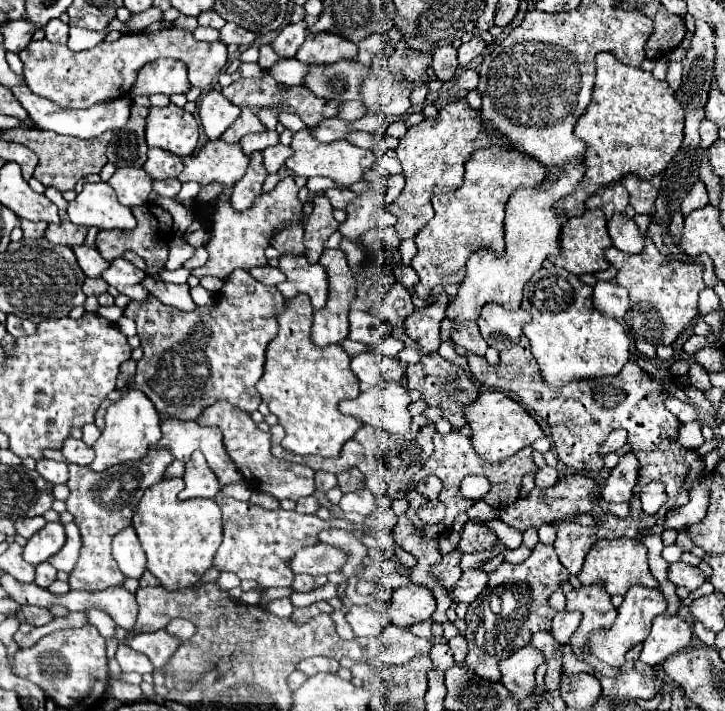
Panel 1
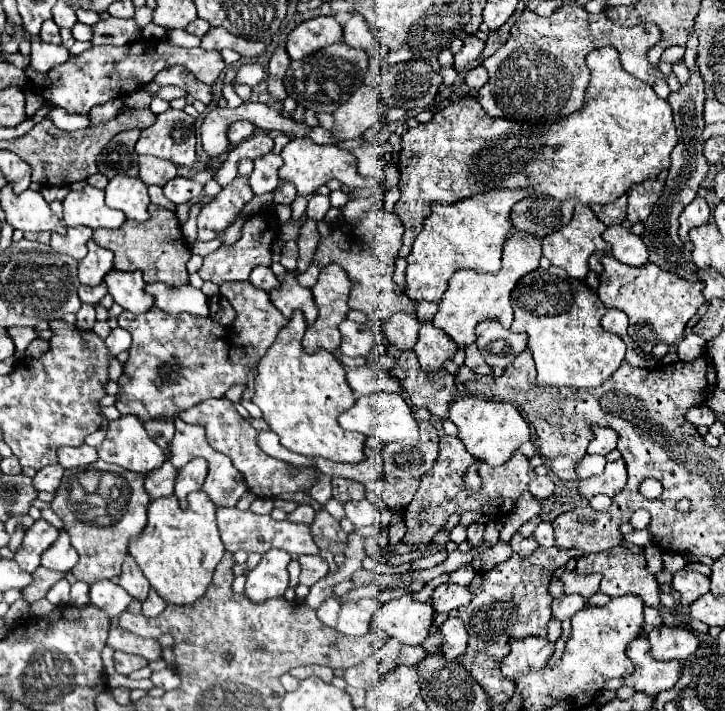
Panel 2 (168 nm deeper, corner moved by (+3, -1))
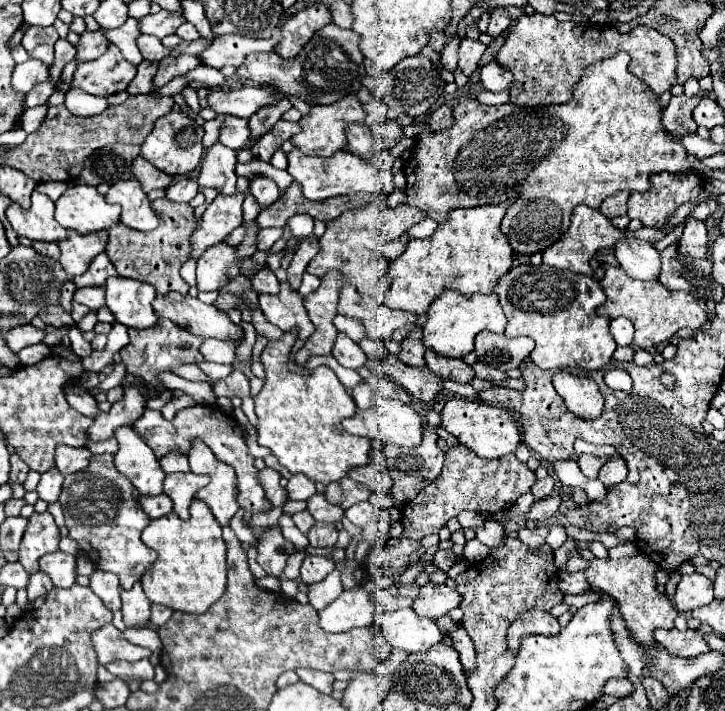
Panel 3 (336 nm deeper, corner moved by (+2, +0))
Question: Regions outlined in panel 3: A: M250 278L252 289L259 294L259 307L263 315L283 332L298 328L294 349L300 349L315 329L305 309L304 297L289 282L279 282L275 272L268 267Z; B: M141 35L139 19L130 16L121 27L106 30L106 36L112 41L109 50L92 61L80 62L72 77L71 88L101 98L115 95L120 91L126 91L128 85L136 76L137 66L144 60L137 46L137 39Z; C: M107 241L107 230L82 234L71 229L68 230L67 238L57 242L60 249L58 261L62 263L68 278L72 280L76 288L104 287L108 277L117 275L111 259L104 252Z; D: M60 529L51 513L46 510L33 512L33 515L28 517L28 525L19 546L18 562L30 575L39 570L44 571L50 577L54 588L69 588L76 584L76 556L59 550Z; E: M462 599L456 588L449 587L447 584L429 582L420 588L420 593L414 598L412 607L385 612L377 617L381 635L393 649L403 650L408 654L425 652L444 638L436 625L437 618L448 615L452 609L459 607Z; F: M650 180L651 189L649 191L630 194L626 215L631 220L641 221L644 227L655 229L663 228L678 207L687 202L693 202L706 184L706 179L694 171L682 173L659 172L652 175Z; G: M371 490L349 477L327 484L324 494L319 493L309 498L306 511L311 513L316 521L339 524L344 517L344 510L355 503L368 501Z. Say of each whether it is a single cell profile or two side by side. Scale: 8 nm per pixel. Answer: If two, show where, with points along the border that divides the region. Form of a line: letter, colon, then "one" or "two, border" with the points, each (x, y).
A: two, border (280, 282), (279, 290), (276, 293), (261, 292), (259, 294)
B: two, border (112, 44), (123, 55), (136, 66)
C: two, border (103, 252), (97, 253), (90, 260), (86, 269), (71, 279)
D: two, border (58, 550), (45, 553), (38, 560), (40, 569)
E: two, border (412, 605), (412, 608), (419, 614), (430, 616), (435, 620)
F: one
G: two, border (324, 494), (332, 504), (336, 504), (344, 509)

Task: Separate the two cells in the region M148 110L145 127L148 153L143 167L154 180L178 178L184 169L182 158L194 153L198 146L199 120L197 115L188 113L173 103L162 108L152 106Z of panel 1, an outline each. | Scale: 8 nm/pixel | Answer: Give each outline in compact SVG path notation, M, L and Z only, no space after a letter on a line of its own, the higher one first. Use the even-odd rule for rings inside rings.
M173 103L162 108L152 106L148 110L145 127L148 148L164 149L179 158L194 153L199 138L197 115Z
M148 148L143 167L154 180L178 178L184 169L182 158L159 148Z

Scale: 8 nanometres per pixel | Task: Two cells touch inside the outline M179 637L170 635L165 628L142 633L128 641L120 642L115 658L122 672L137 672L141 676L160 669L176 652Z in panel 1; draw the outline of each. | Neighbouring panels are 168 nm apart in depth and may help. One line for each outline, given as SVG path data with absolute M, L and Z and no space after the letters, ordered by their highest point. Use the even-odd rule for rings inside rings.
M163 628L151 633L140 632L135 638L125 642L129 648L149 658L153 668L158 670L176 652L182 641Z
M125 641L120 642L118 646L115 658L119 662L118 665L120 669L122 669L122 672L137 672L140 673L141 676L152 673L154 668L149 658L129 648Z

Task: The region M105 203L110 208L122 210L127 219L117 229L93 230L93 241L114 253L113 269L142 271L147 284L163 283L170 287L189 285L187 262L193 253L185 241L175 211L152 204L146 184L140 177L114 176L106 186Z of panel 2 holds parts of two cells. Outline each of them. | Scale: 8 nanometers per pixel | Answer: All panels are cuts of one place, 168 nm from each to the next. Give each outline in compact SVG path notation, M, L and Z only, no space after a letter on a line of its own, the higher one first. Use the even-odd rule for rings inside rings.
M114 176L106 186L105 203L110 208L122 210L129 220L144 222L150 218L150 197L140 177Z
M150 203L150 218L144 222L125 220L117 229L93 230L93 241L114 253L113 269L122 272L142 271L147 284L163 283L170 287L189 285L187 262L193 253L185 241L176 212Z

